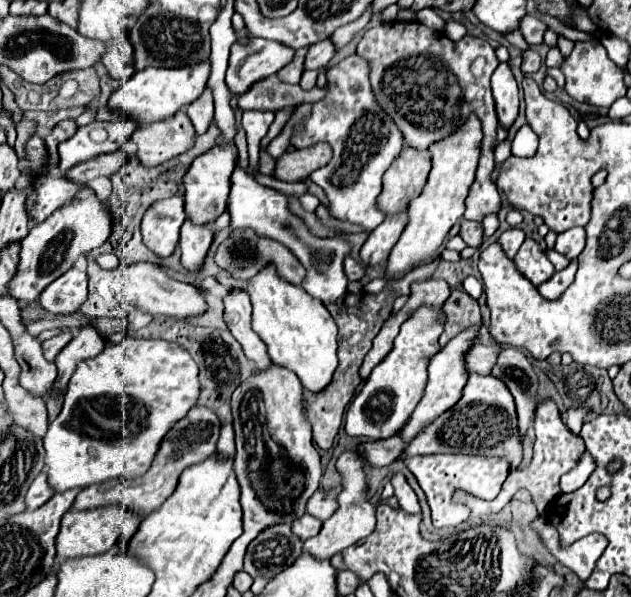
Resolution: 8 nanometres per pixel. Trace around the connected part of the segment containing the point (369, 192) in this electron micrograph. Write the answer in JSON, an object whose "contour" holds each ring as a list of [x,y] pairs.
{"contour":[[[349,56],[337,66],[327,70],[329,94],[313,104],[313,112],[302,124],[296,126],[291,144],[306,148],[317,142],[329,142],[333,146],[333,160],[315,170],[309,178],[319,184],[329,200],[329,212],[341,222],[351,222],[367,232],[375,230],[385,218],[377,210],[377,196],[381,192],[381,178],[391,162],[401,154],[401,132],[393,126],[393,120],[373,102],[369,86],[369,66],[359,56]]]}

